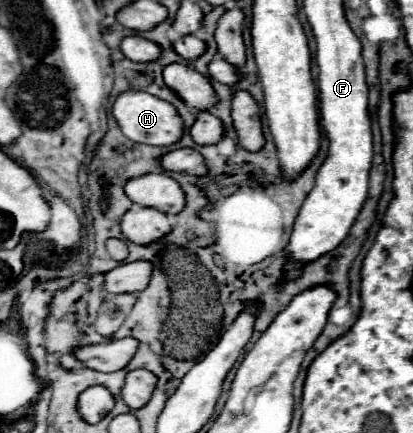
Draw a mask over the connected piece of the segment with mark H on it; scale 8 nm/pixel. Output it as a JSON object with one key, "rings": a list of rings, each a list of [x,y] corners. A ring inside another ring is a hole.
{"rings":[[[125,92],[121,94],[113,104],[113,114],[123,130],[123,134],[141,144],[153,144],[153,146],[173,146],[183,138],[183,118],[179,118],[179,112],[169,102],[163,102],[161,98],[155,98],[147,92]]]}

